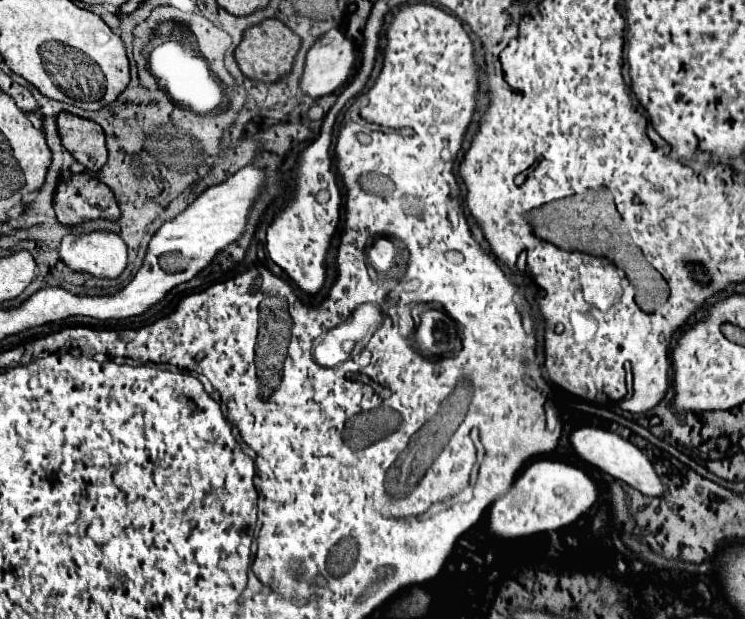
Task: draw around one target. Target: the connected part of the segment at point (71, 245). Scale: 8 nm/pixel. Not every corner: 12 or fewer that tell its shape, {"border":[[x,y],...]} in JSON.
{"border":[[69,233],[59,255],[71,271],[117,279],[125,243],[113,233]]}

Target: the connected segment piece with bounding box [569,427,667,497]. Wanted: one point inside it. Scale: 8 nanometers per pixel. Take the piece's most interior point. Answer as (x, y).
(620, 458)

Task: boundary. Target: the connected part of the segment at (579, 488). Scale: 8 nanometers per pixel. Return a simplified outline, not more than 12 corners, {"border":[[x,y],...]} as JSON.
{"border":[[537,459],[489,513],[507,541],[555,531],[597,503],[585,471]]}

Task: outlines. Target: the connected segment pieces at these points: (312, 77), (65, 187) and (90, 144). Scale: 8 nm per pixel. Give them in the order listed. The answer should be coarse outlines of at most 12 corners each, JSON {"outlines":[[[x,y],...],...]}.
{"outlines":[[[339,29],[307,53],[301,89],[323,97],[353,75],[355,45]],[[87,173],[61,181],[53,205],[75,227],[121,217],[111,189]],[[59,113],[63,147],[89,173],[107,163],[103,129]]]}

